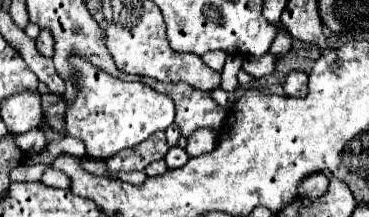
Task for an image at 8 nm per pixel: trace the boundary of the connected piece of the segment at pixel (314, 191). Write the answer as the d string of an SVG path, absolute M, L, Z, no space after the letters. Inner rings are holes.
M323 173L307 175L307 177L303 177L303 181L299 183L299 196L317 199L317 197L321 197L321 195L327 193L327 185L329 185L329 179L327 179Z

